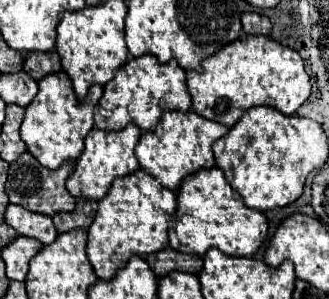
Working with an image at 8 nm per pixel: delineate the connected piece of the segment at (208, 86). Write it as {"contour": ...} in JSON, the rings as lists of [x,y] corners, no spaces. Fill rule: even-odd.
{"contour":[[[243,35],[237,41],[225,45],[221,51],[215,51],[211,57],[203,61],[203,71],[187,71],[187,87],[191,93],[191,109],[199,113],[201,117],[207,117],[211,121],[217,121],[225,127],[233,127],[237,119],[255,105],[269,105],[279,109],[283,115],[293,115],[309,97],[311,93],[311,83],[309,75],[305,73],[303,59],[299,53],[291,47],[285,47],[271,37],[265,35]]]}

